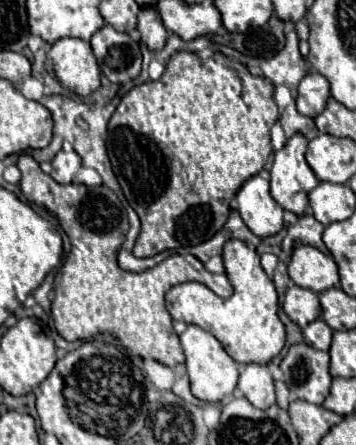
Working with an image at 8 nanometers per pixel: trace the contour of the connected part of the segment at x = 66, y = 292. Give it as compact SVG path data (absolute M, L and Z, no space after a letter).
M27 154L19 156L17 168L21 170L23 196L30 203L47 208L70 238L71 252L55 276L55 300L52 301L50 311L57 332L69 342L91 338L99 332L109 332L119 338L131 354L153 358L171 368L185 362L179 338L173 332L173 320L165 310L165 292L175 284L191 280L205 282L205 286L221 298L229 298L233 294L225 272L207 272L206 249L203 253L203 249L198 248L206 246L206 241L199 246L180 248L178 253L174 252L167 260L151 270L145 270L143 274L121 270L117 264L117 252L121 248L121 236L129 230L129 224L127 212L113 190L105 186L87 188L85 185L73 183L57 184Z

